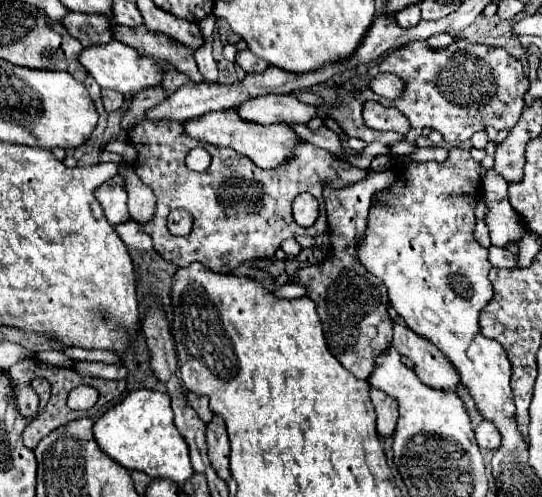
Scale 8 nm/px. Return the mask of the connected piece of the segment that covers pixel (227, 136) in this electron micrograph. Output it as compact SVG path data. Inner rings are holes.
M227 109L227 111L215 111L197 119L189 119L183 123L185 133L193 139L201 139L205 143L217 145L217 147L231 147L237 153L247 155L253 163L257 163L257 167L261 169L275 169L283 163L287 163L293 155L293 149L301 143L301 139L293 133L293 129L289 125L259 125L259 123L249 123L249 121L241 121L235 109Z

